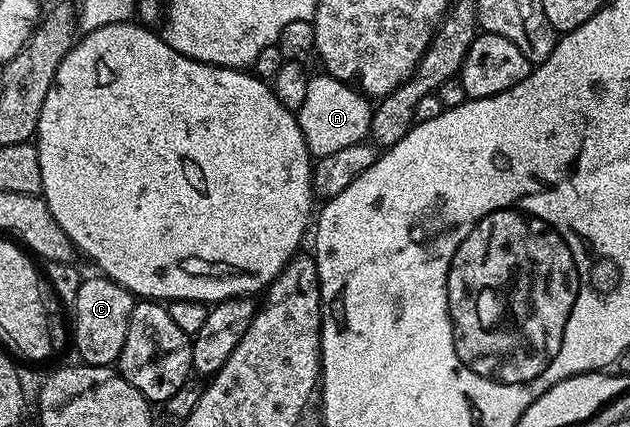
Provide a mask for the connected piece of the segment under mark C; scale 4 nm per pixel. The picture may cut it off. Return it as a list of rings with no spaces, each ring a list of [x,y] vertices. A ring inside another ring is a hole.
[[[101,275],[87,276],[76,290],[75,303],[72,306],[72,345],[78,348],[78,353],[87,365],[113,366],[117,362],[120,351],[124,347],[124,335],[128,335],[128,319],[132,315],[132,307],[136,303],[133,293],[129,293],[120,283]]]

